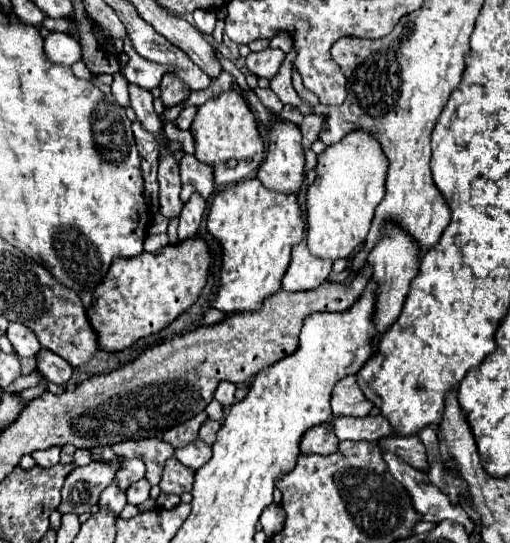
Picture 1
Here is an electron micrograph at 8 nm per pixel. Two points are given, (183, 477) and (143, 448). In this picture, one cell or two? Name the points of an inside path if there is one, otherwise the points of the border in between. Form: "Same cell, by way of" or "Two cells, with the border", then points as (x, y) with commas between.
Two cells, with the border (159, 485), (163, 475), (164, 465), (166, 464), (166, 461), (170, 459), (170, 457), (174, 456)

